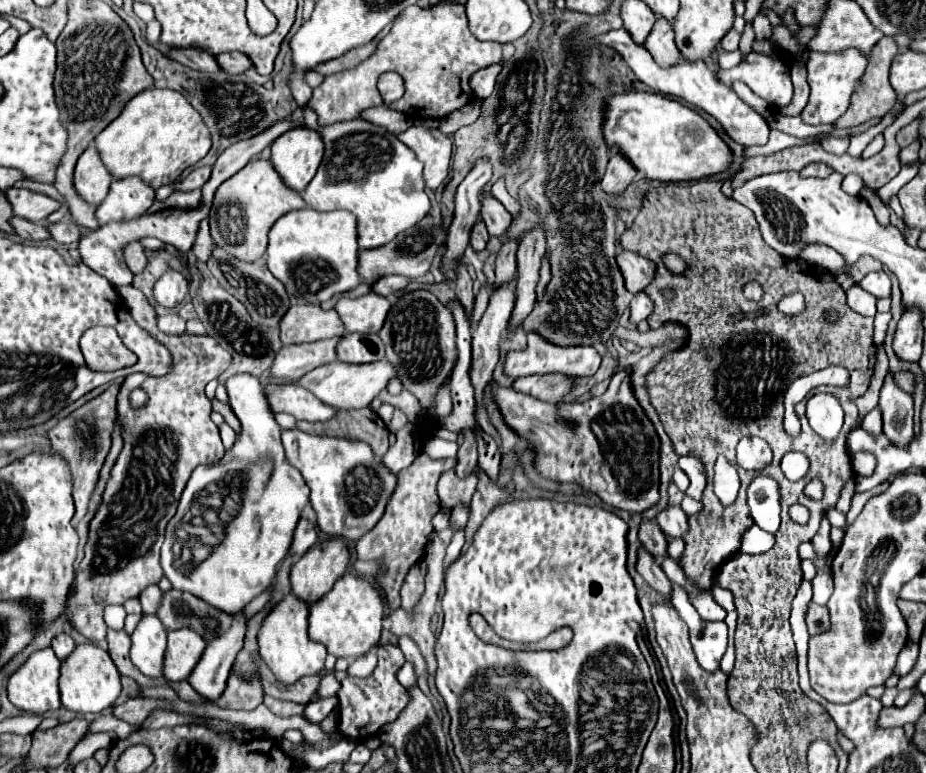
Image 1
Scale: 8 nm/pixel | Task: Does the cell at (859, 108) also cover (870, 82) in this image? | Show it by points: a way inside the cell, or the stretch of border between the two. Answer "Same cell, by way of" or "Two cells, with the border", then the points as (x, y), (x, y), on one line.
Same cell, by way of (868, 95)

